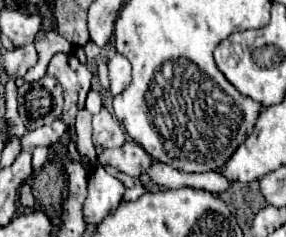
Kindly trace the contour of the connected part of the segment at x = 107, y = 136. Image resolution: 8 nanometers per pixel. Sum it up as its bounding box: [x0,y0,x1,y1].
[92,107,124,147]

